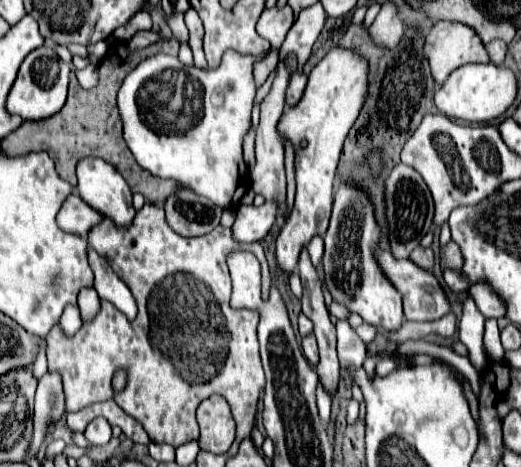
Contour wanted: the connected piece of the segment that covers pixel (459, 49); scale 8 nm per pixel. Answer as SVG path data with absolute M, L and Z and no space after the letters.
M440 20L434 24L426 36L424 52L438 86L450 76L450 72L464 64L490 62L482 40L478 40L478 34L470 26L452 20Z

